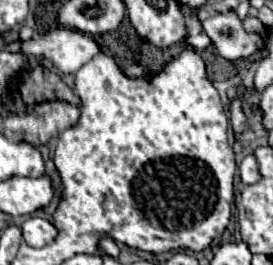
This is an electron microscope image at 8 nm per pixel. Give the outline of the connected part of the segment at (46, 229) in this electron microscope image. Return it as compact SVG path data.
M30 217L22 225L22 235L30 247L44 247L56 239L58 229L44 217Z

